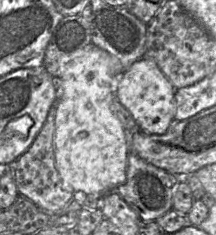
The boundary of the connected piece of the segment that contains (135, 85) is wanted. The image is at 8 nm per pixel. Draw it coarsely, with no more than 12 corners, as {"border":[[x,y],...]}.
{"border":[[141,58],[115,96],[141,132],[162,135],[175,119],[174,86]]}

